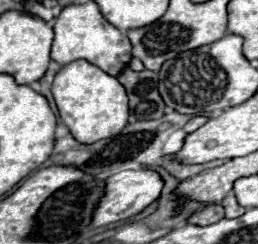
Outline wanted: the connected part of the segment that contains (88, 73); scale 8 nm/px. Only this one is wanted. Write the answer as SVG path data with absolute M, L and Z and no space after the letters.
M74 60L62 66L52 82L52 94L62 122L82 144L112 138L128 124L128 96L124 86L118 82L118 78L106 74L88 60Z

